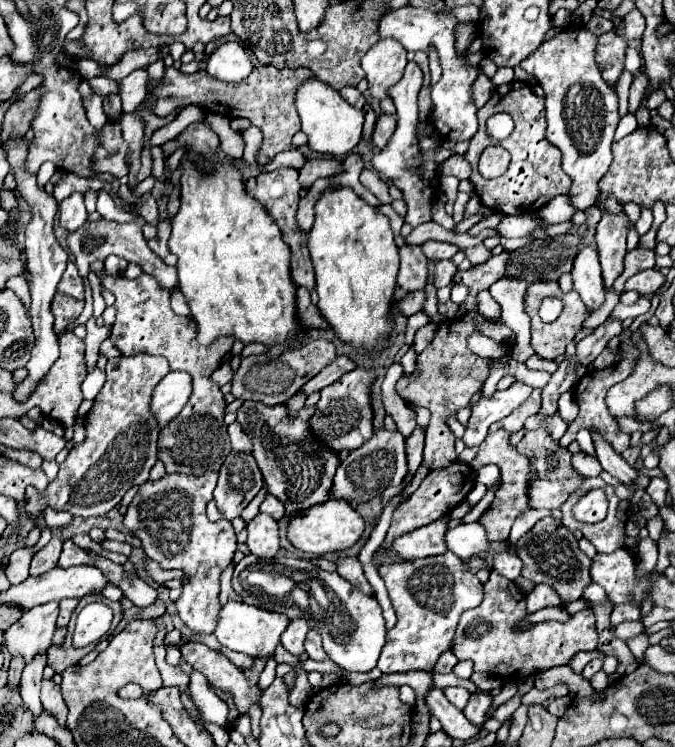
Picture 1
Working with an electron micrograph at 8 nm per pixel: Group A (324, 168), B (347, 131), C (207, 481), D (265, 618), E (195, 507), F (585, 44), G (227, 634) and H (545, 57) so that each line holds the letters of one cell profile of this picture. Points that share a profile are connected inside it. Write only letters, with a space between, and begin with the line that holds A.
A
B
C E
D G
F H

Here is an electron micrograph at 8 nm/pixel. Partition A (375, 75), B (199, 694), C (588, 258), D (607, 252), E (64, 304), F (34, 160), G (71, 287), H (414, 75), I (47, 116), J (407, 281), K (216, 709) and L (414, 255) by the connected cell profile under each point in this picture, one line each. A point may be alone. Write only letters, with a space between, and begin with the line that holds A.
A
B K
C
D
E
F I
G
H
J L

